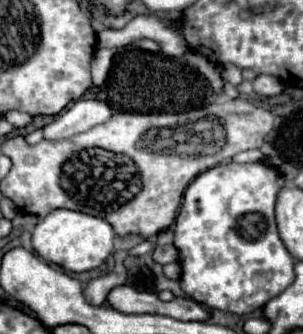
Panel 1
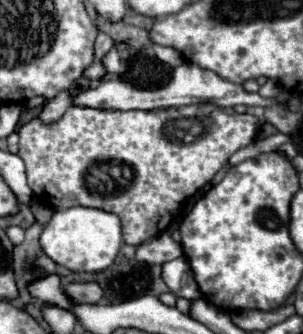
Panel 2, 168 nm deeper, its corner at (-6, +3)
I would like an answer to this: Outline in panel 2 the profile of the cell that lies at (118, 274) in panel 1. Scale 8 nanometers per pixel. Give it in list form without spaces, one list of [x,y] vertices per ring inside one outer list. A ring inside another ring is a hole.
[[[82,282],[82,284],[66,284],[64,286],[66,294],[76,300],[76,302],[84,302],[84,304],[96,304],[102,300],[104,290],[100,288],[100,284],[96,282]]]

